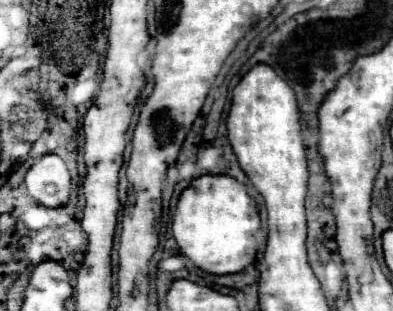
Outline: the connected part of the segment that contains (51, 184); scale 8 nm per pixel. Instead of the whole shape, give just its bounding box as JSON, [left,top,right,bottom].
[26,154,70,208]

